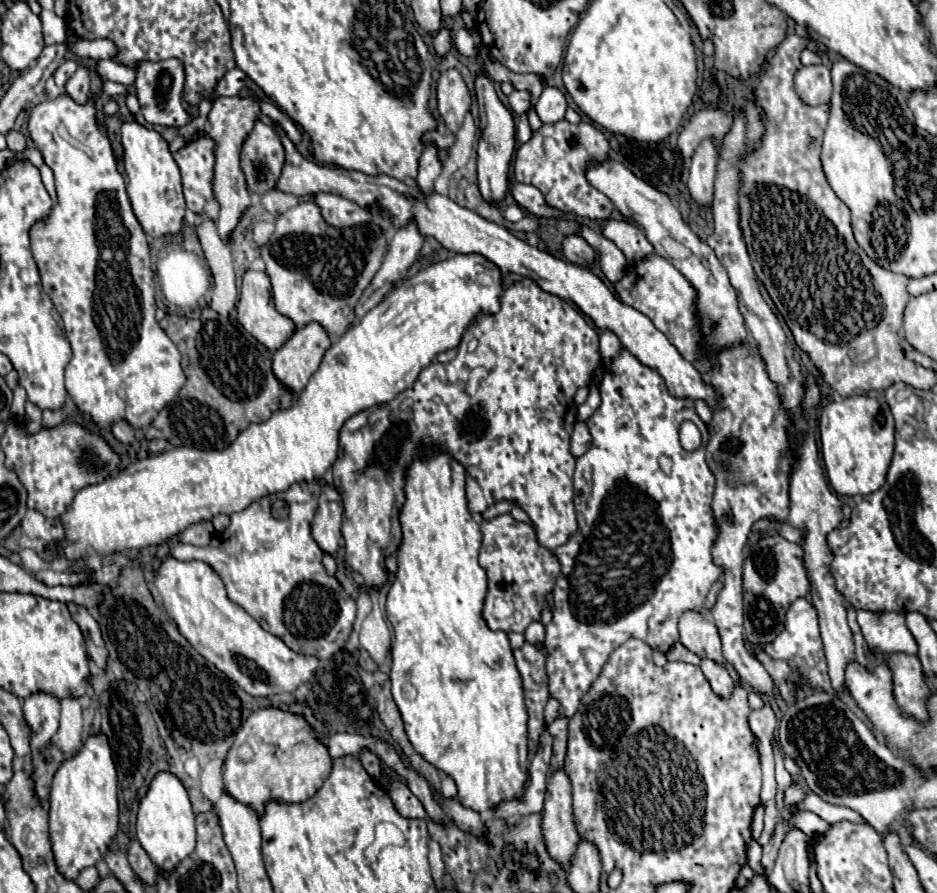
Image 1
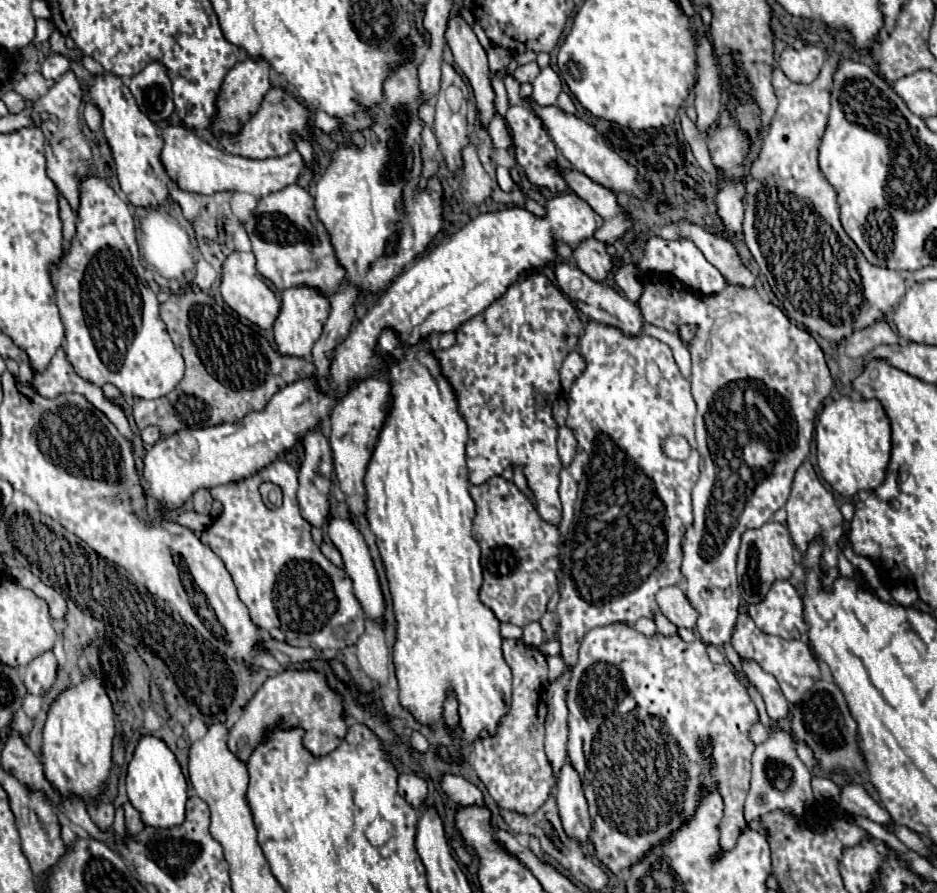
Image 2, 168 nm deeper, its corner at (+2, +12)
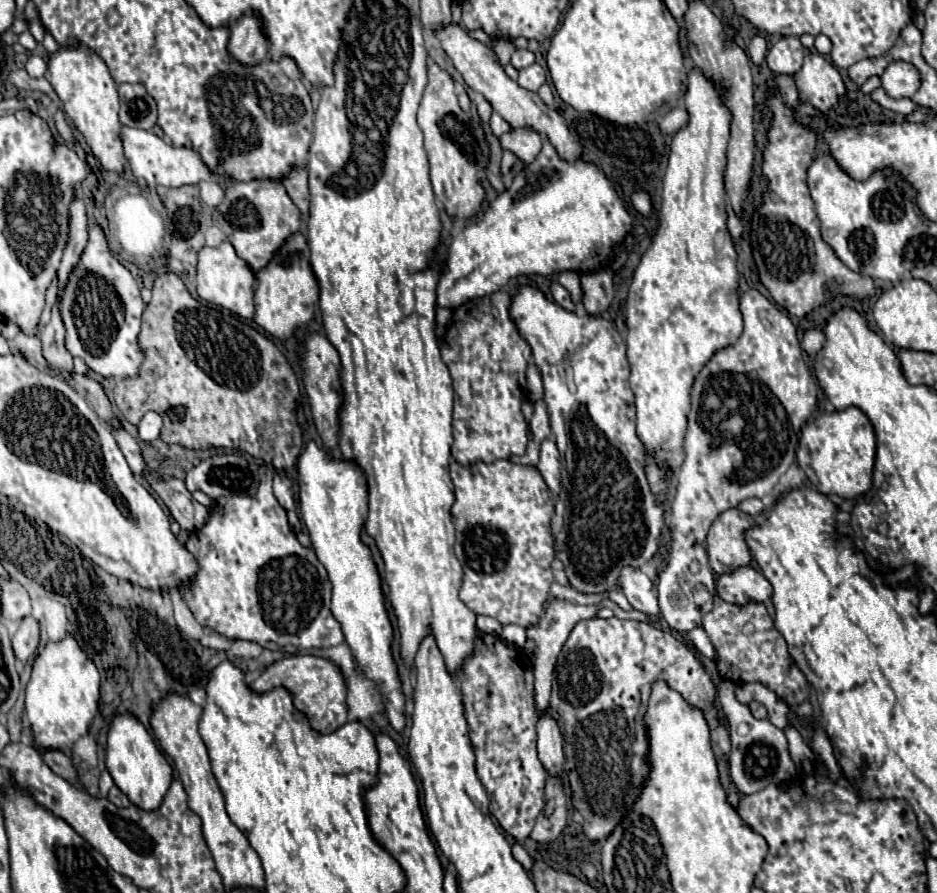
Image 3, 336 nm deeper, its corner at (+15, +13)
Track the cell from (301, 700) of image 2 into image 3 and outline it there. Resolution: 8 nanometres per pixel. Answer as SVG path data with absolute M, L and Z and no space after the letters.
M293 655L271 663L257 681L253 681L253 691L269 691L273 687L287 687L295 697L295 707L307 715L311 727L319 733L333 733L347 723L347 683L341 669L317 655Z

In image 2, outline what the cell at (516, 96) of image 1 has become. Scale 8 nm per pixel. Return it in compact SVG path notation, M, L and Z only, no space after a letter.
M530 62L530 64L524 64L524 66L518 66L514 70L514 78L520 82L520 84L526 84L526 82L532 82L536 76L538 76L540 68L536 62Z

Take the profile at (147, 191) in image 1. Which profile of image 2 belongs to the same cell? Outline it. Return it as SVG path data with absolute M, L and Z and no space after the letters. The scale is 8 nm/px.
M96 76L90 98L102 110L102 132L112 148L116 174L120 180L122 192L136 208L158 208L166 202L170 194L170 176L166 176L166 168L162 168L160 152L162 152L162 132L160 128L140 112L134 96L126 88L126 84L118 76Z

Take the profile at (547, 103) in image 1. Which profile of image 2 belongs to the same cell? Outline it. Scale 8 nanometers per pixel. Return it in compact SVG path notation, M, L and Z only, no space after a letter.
M552 68L540 70L540 74L532 82L532 86L534 86L532 100L538 106L554 106L558 100L558 94L562 92L562 82Z

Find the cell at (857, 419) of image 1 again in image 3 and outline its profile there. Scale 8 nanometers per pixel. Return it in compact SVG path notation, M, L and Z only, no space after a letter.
M857 407L825 413L805 425L797 449L797 463L809 481L823 495L853 499L871 489L875 463L875 431L871 421Z

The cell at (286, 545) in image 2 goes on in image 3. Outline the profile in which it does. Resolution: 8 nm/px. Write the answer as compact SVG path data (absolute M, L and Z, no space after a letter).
M259 467L259 477L261 477L261 483L259 483L259 491L253 495L253 497L243 497L243 495L235 495L235 497L219 497L211 509L211 517L209 521L205 523L205 527L201 527L199 531L191 533L191 537L187 539L185 547L189 553L193 553L197 565L199 565L199 571L191 577L191 581L183 583L181 587L181 599L183 603L189 607L189 611L193 613L193 617L205 625L205 627L211 627L215 629L217 633L225 635L227 639L245 639L245 641L253 641L253 643L259 643L261 647L265 649L281 649L281 651L287 651L287 649L295 649L295 651L301 651L301 649L325 649L325 647L333 647L333 645L339 645L343 643L343 633L341 633L341 625L333 619L331 615L331 609L329 609L329 603L331 603L331 583L327 579L327 571L325 567L319 563L319 559L315 557L315 551L309 549L309 547L303 547L295 533L291 531L289 527L289 521L287 521L287 513L285 509L277 503L275 495L273 495L273 487L271 487L271 479L273 479L273 467Z

